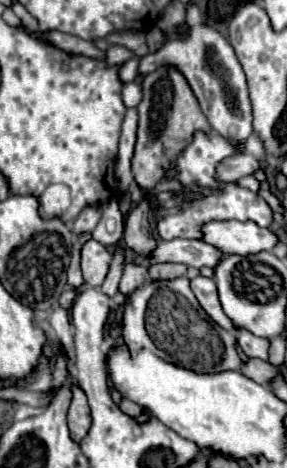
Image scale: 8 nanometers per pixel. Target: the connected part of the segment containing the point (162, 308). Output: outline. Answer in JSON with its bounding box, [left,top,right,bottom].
[124,277,240,373]

